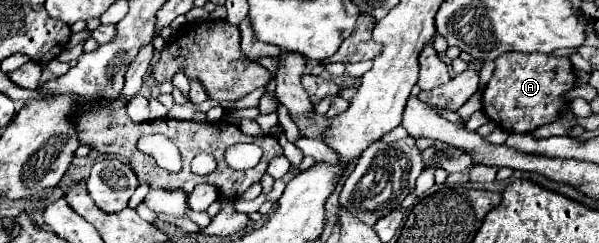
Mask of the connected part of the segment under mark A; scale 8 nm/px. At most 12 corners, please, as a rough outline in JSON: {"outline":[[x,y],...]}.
{"outline":[[506,52],[482,110],[506,132],[550,124],[576,86],[570,58]]}

